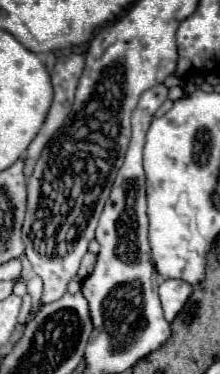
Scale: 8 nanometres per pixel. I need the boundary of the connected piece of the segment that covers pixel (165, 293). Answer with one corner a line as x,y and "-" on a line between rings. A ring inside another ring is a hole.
165,279
165,281
161,281
161,285
159,285
159,297
161,297
161,303
163,303
165,319
169,323
183,309
183,305
189,299
191,291
193,291
193,287
187,281
181,281
181,279

